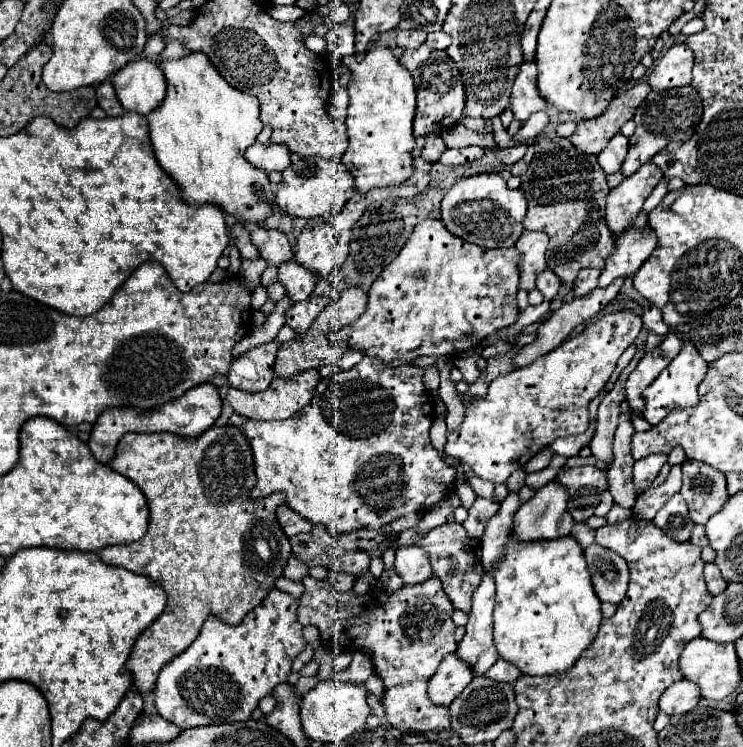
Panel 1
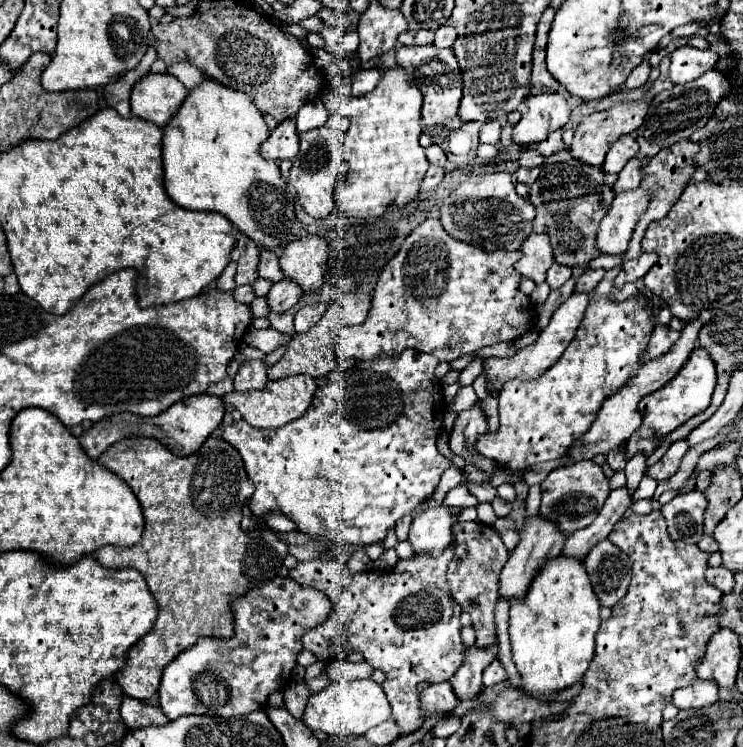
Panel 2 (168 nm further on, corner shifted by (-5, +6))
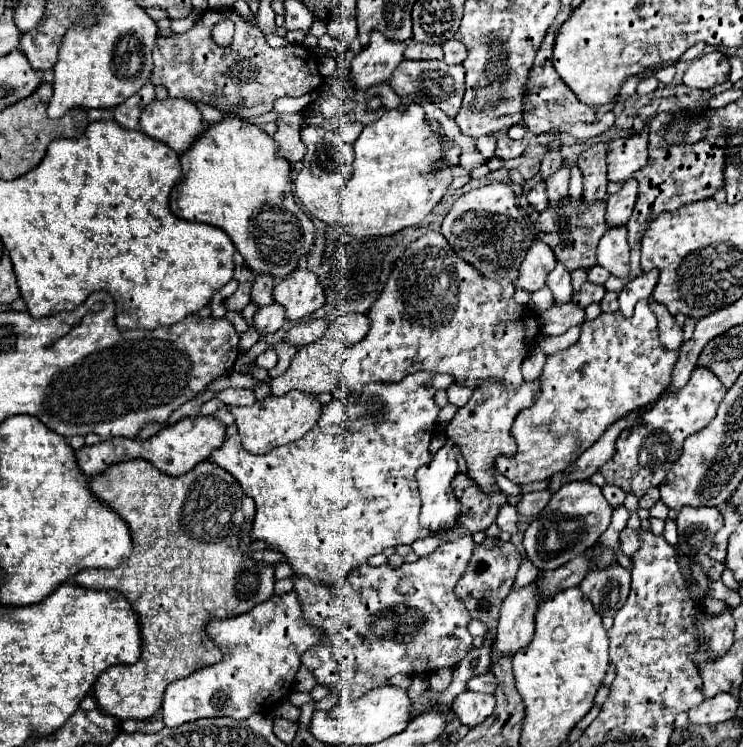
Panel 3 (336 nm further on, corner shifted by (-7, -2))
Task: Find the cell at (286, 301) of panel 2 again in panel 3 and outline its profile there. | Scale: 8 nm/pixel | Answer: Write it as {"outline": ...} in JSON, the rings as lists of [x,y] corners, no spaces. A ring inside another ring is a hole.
{"outline":[[[273,302],[265,308],[261,306],[255,314],[255,326],[261,332],[277,332],[283,324],[285,324],[285,310],[281,310],[281,306],[277,306],[277,302]]]}

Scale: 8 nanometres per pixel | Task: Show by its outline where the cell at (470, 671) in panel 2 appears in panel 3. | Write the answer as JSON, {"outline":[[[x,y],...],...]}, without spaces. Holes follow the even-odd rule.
{"outline":[[[465,690],[463,694],[459,694],[453,702],[453,710],[461,720],[461,724],[465,726],[481,724],[487,716],[493,714],[493,708],[495,708],[495,696],[479,694],[471,690]]]}

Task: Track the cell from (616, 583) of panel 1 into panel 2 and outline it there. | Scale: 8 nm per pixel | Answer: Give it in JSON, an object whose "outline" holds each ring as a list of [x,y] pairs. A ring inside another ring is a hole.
{"outline":[[[609,540],[599,542],[583,560],[591,586],[601,606],[615,606],[627,592],[631,580],[631,560]]]}

